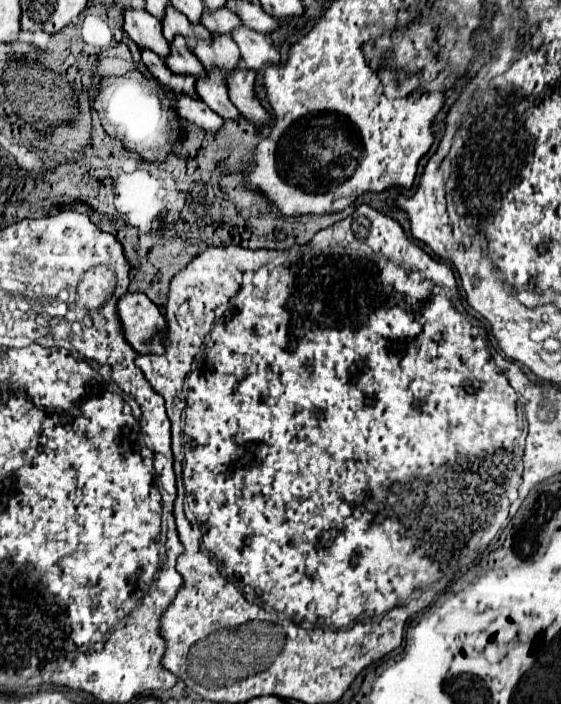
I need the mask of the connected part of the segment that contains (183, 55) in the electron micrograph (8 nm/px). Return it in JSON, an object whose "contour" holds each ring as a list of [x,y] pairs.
{"contour":[[[175,38],[175,42],[171,44],[171,56],[165,62],[175,74],[191,74],[193,78],[203,78],[205,68],[189,48],[187,38]]]}

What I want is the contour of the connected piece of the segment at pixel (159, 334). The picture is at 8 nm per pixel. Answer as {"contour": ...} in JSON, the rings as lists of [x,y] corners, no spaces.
{"contour":[[[127,292],[119,300],[117,310],[125,338],[139,354],[163,354],[167,322],[163,322],[161,310],[145,294]]]}

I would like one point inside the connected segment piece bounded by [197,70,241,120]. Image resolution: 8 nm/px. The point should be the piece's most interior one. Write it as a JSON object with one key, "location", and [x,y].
{"location":[213,92]}

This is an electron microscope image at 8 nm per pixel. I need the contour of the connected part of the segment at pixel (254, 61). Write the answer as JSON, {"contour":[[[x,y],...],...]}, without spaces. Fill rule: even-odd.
{"contour":[[[241,26],[241,28],[233,30],[231,36],[241,50],[241,58],[245,60],[245,68],[257,72],[269,64],[281,62],[277,48],[269,42],[269,38],[265,34],[257,34],[255,30]]]}

